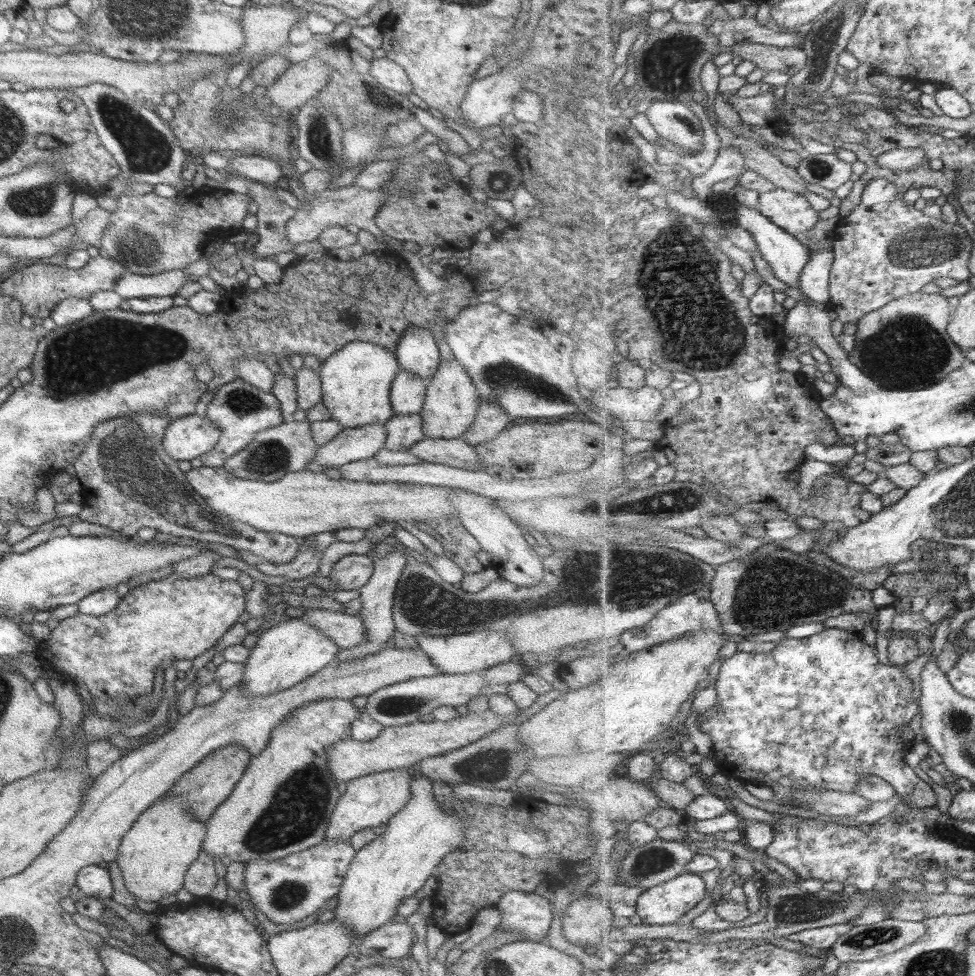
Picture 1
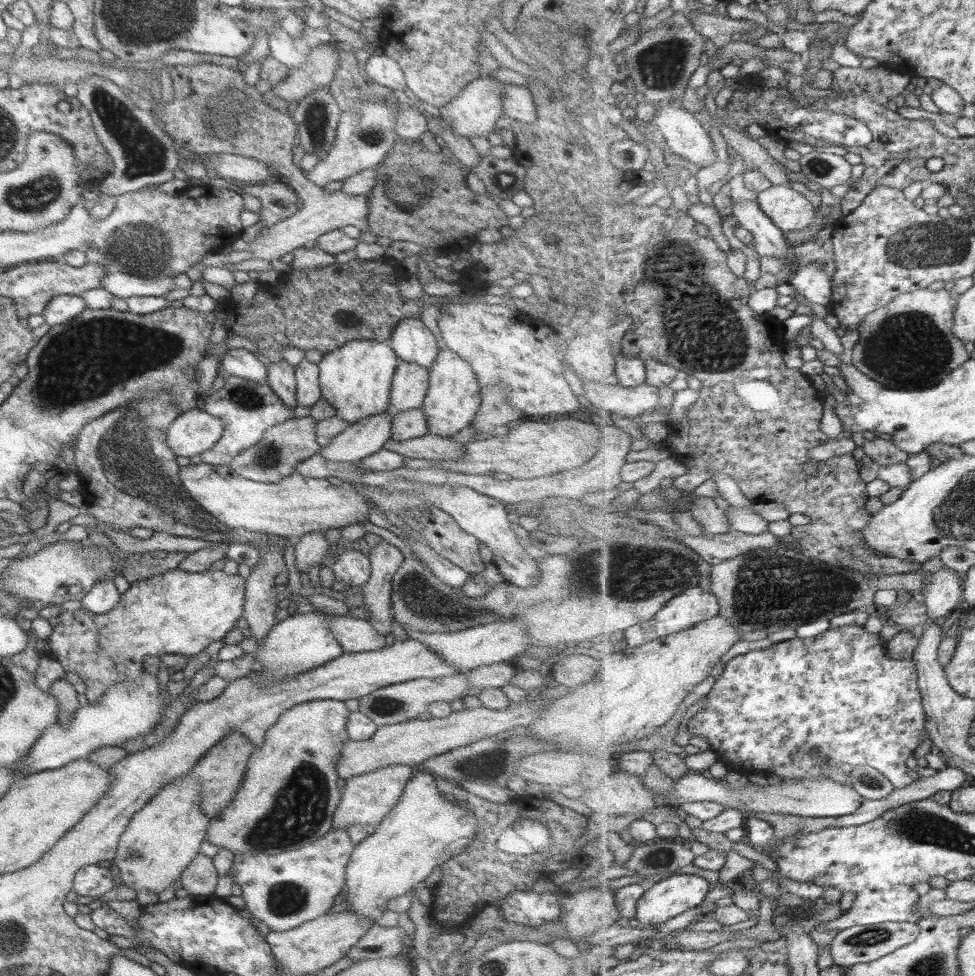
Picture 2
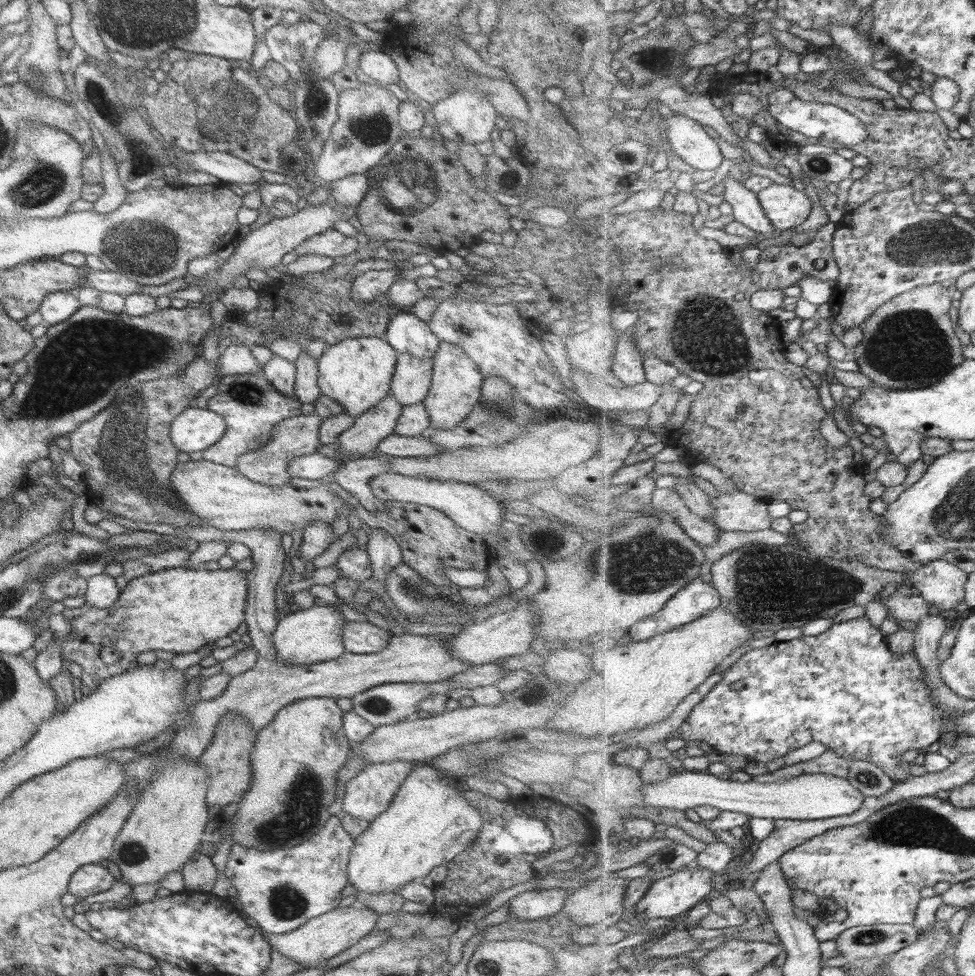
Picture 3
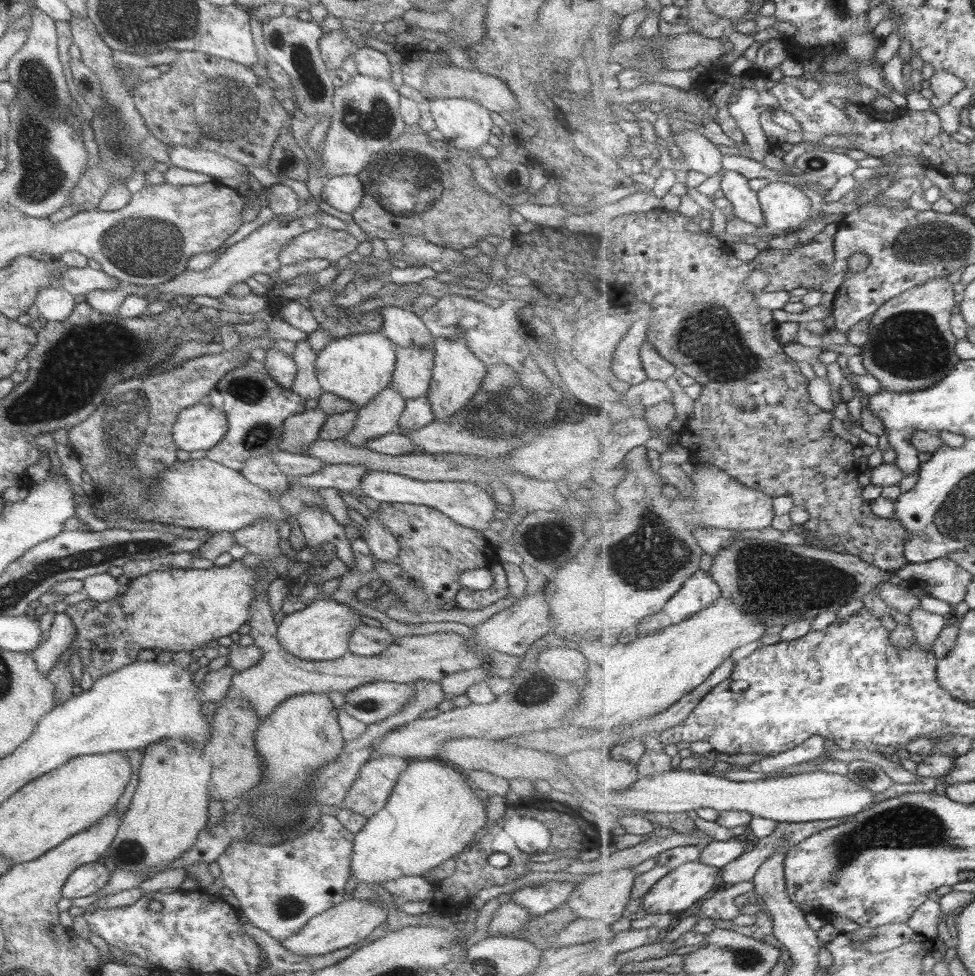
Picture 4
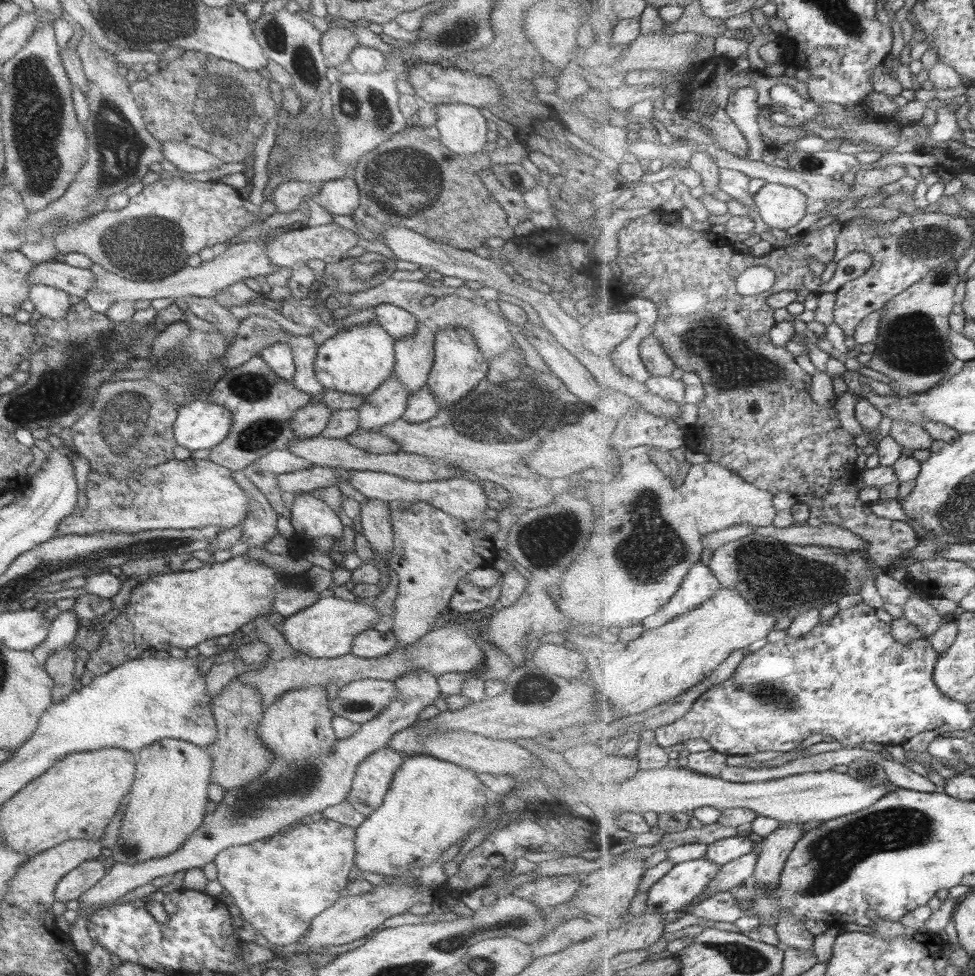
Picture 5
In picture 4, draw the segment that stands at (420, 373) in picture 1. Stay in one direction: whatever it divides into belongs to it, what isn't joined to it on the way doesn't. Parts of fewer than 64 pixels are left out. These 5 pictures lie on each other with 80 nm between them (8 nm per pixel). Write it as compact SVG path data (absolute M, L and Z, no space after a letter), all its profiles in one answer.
M389 306L377 311L381 316L381 332L394 347L433 349L434 338L411 311Z

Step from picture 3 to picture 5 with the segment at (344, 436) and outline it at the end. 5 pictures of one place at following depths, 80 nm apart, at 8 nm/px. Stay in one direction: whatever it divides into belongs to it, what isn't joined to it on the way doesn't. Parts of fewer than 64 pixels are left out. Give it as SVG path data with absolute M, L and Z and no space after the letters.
M391 374L375 391L363 397L363 402L356 409L358 428L377 433L383 426L395 422L405 410L408 396L403 386Z

